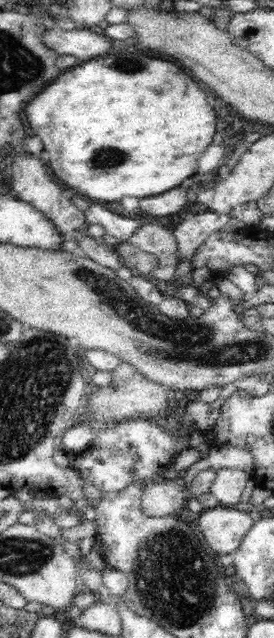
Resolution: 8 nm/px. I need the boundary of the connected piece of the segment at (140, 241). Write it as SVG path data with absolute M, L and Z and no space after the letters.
M142 224L127 240L129 244L157 258L157 266L148 273L153 278L153 282L158 283L158 285L175 278L178 246L176 238L170 230L169 227L163 225Z

